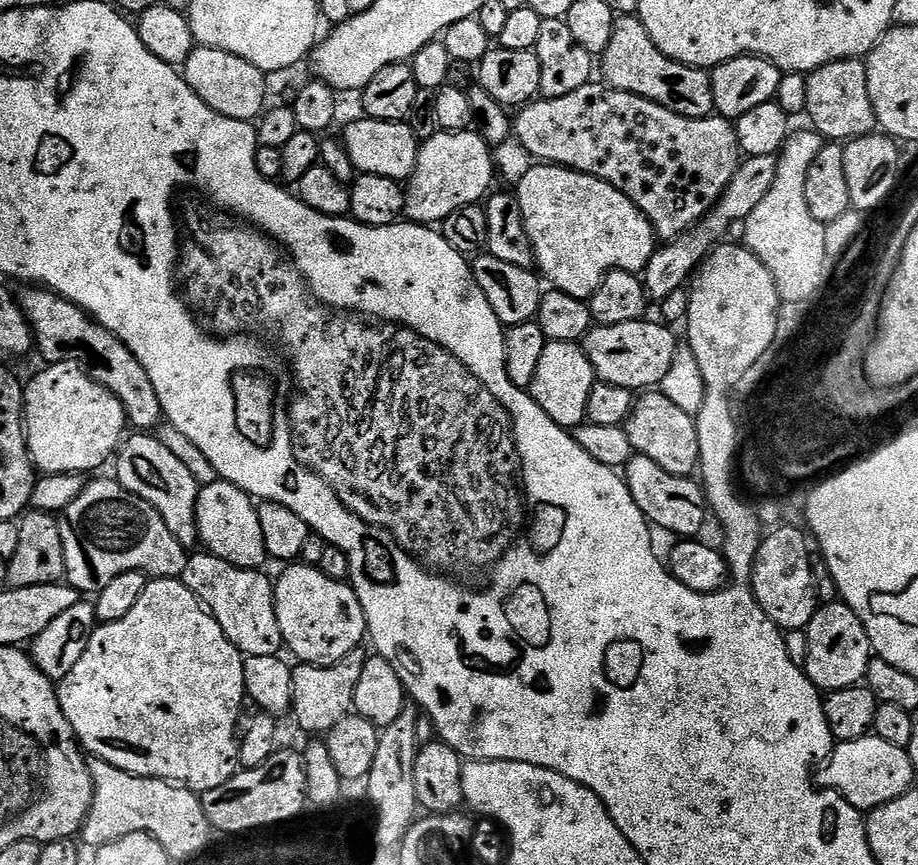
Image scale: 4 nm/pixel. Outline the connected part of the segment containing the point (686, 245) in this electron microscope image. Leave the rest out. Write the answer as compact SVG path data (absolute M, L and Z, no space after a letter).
M758 154L743 159L730 186L726 186L722 198L712 207L712 211L696 227L689 232L684 232L677 240L669 240L663 246L657 247L656 253L650 258L642 273L644 289L648 291L649 301L662 301L666 298L666 294L674 294L674 290L685 287L712 249L727 237L724 235L736 223L737 227L748 219L748 216L758 207L758 202L762 202L762 198L770 194L770 186L774 186L774 178L778 174L776 161L777 157L770 154Z

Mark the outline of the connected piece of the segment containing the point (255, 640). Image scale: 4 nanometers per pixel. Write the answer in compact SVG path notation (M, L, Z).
M196 550L191 553L186 562L186 570L183 574L183 582L195 596L200 599L201 604L222 626L226 638L245 657L250 656L275 656L284 648L282 630L278 626L278 614L276 613L276 590L271 579L263 576L263 571L255 568L239 568L222 558L213 556L207 550Z

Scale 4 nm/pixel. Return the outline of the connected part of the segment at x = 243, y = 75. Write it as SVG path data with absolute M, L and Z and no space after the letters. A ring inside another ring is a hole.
M193 47L190 58L182 65L182 75L190 90L210 106L218 114L235 120L255 121L265 111L264 99L268 96L266 74L258 70L246 58L238 58L238 54L226 54L226 50Z

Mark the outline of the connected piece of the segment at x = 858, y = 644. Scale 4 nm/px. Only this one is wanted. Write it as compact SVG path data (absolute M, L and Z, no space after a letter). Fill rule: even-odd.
M821 603L806 629L808 653L803 669L808 673L810 682L825 693L863 685L870 662L874 659L866 626L862 626L858 614L854 614L854 610L848 604L835 603Z

